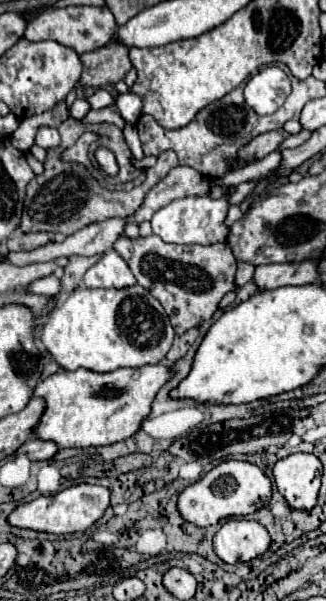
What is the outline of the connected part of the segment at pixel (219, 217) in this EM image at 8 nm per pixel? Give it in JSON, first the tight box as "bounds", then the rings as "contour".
{"bounds":[152,187,236,245],"contour":[[[228,187],[226,195],[220,199],[212,197],[184,197],[178,201],[168,203],[166,207],[158,209],[152,217],[152,229],[156,235],[160,235],[166,243],[182,243],[182,245],[212,245],[218,241],[226,241],[228,227],[224,225],[226,213],[228,213],[228,197],[236,191],[236,187]]]}

